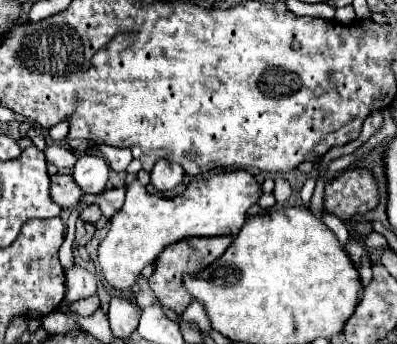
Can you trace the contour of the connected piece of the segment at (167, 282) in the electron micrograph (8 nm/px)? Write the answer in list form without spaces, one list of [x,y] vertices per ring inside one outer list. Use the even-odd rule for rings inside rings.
[[[216,236],[216,238],[186,238],[186,240],[180,240],[178,244],[172,244],[168,246],[160,256],[158,260],[154,262],[154,274],[148,278],[148,286],[152,288],[154,296],[160,300],[162,306],[168,306],[172,308],[176,314],[182,314],[188,304],[192,302],[192,296],[190,292],[186,292],[184,284],[182,284],[182,276],[184,274],[196,274],[200,270],[204,270],[206,266],[210,266],[216,258],[220,258],[226,248],[230,246],[234,238],[232,236]]]

